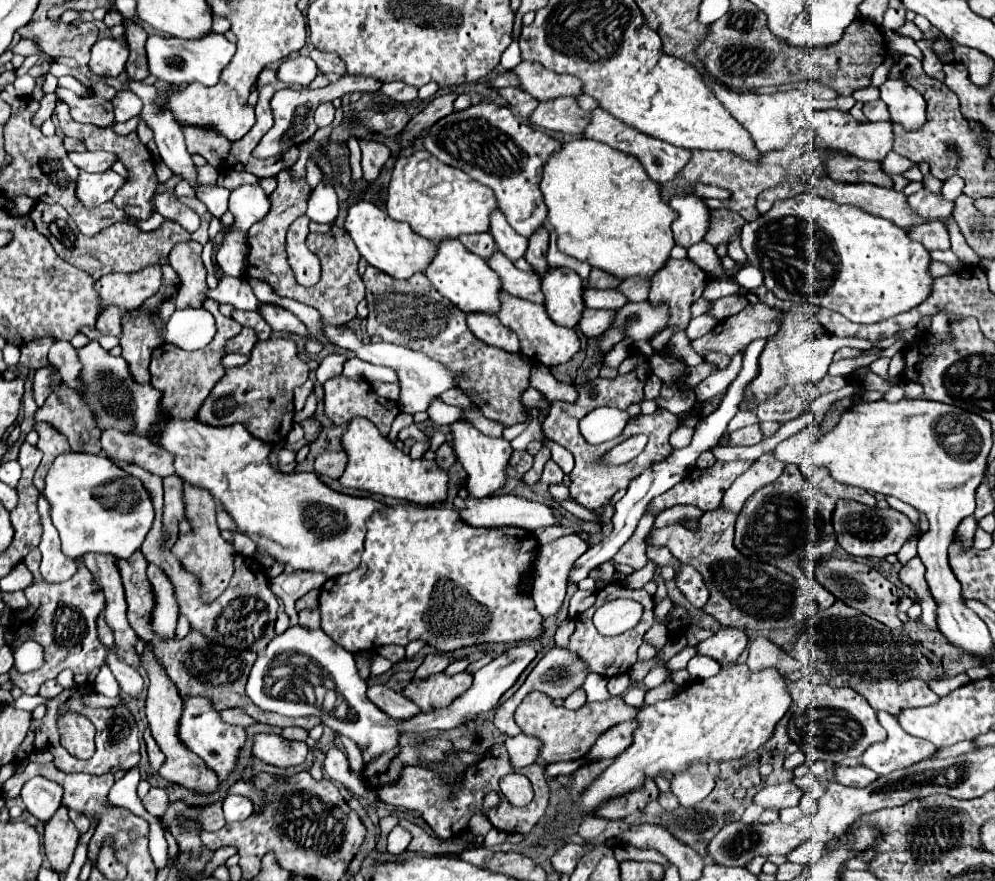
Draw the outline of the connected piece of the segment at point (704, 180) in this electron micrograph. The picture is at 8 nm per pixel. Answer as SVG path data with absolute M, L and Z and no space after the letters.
M692 149L690 151L690 161L680 169L680 173L676 175L676 179L668 181L668 183L658 183L660 187L660 195L662 201L670 201L672 197L686 197L692 195L692 187L702 183L702 185L716 185L722 189L728 189L732 193L730 199L702 199L708 207L716 207L716 209L730 209L736 211L738 215L742 215L746 221L750 219L758 219L758 211L754 209L756 197L760 191L774 187L776 183L780 183L784 179L786 173L786 165L794 159L794 153L790 149L782 149L782 151L770 151L770 153L762 153L758 163L750 163L748 159L732 153L732 151L700 151L700 149Z

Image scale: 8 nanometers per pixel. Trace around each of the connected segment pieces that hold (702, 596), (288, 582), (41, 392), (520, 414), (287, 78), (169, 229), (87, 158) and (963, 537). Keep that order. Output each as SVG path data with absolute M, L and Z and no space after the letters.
M684 565L682 571L680 571L680 577L676 579L676 585L678 585L678 589L684 593L684 597L686 597L696 609L702 609L702 607L706 605L710 593L708 593L708 589L706 589L706 585L704 585L704 581L702 581L702 575L700 575L696 569Z
M284 571L282 575L272 579L272 592L282 600L285 612L290 617L290 626L298 624L296 601L312 589L320 589L324 581L326 575L306 573L306 571Z
M38 369L38 371L36 371L32 391L34 391L36 405L40 407L40 403L44 403L44 399L48 397L48 371L44 371L44 369Z
M368 265L362 281L366 285L366 301L370 311L366 317L368 335L378 335L386 343L422 351L430 359L436 359L454 371L464 371L468 379L462 379L458 387L468 391L476 403L482 405L484 417L502 421L506 427L526 421L520 395L528 387L528 375L530 387L538 387L538 391L542 391L548 401L576 401L576 389L570 383L558 381L546 365L532 365L532 361L524 359L520 353L506 353L500 347L476 339L472 331L468 331L466 313L460 311L454 303L448 303L448 299L444 299L432 287L432 283L428 283L424 273L414 273L410 279L396 279Z
M294 57L294 59L284 59L282 65L276 71L278 81L292 85L292 83L300 83L300 85L308 85L318 73L316 63L310 57Z
M36 203L34 209L30 211L30 217L34 219L34 225L36 229L48 237L48 241L52 243L54 251L70 265L86 271L88 275L92 277L100 277L100 275L106 275L106 273L134 273L134 271L142 271L146 269L148 265L160 265L162 267L162 285L160 289L156 291L156 295L148 297L138 309L132 309L132 311L126 311L124 317L136 317L140 315L142 311L154 311L158 309L158 305L162 303L162 297L166 293L166 287L172 287L172 285L178 285L178 275L172 267L168 265L162 265L160 259L166 257L174 243L180 243L180 241L188 241L190 239L190 233L178 225L178 223L164 223L162 227L154 229L154 231L142 231L138 229L136 225L128 225L128 223L114 223L112 227L106 227L102 229L98 235L94 237L86 237L82 235L74 221L68 217L68 213L64 211L64 207L60 207L58 203Z
M98 151L98 153L68 153L70 161L78 167L84 165L86 171L104 171L104 169L110 169L112 161L116 159L116 155L112 153L104 153L104 151Z
M966 517L966 519L962 519L962 523L960 523L960 527L958 527L958 541L962 541L964 543L964 547L970 547L972 545L972 535L974 535L974 531L976 531L976 519L972 519L972 517Z

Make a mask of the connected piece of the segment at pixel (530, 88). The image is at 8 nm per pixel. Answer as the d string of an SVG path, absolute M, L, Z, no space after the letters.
M536 61L518 63L512 73L516 75L520 89L530 93L534 99L554 99L560 95L576 97L580 95L580 81L572 75L558 75L554 71L544 69Z

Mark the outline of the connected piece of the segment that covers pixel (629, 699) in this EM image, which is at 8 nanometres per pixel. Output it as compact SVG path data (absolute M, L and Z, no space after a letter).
M634 687L634 689L626 691L622 699L624 699L628 705L632 705L632 707L640 707L640 705L644 703L644 695L646 695L646 691L644 691L644 689L640 689L640 687Z

